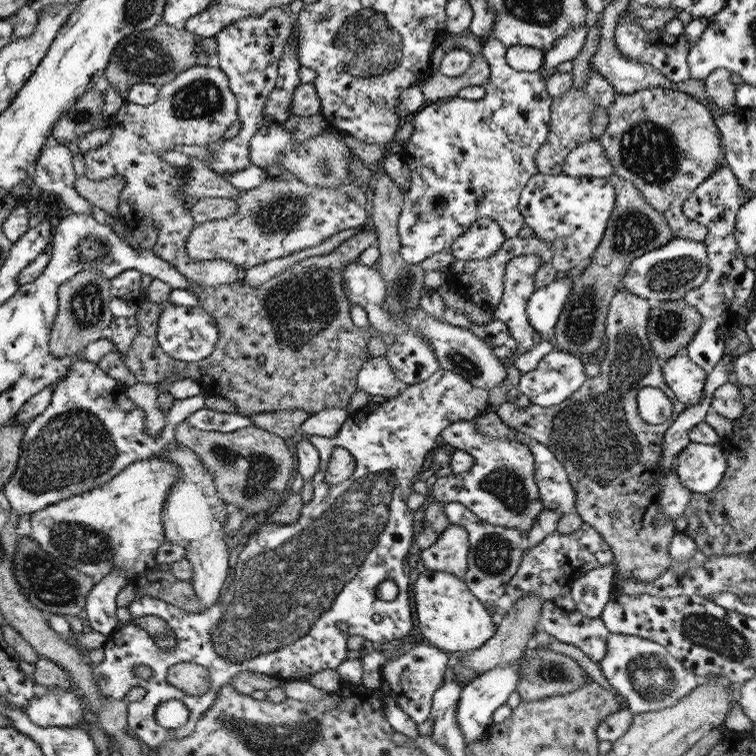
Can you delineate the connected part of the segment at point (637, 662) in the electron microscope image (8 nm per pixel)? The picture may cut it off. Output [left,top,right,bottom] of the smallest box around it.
[596,633,703,743]

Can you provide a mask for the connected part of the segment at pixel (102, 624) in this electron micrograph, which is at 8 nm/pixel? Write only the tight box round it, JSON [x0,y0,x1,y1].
[83,571,128,637]

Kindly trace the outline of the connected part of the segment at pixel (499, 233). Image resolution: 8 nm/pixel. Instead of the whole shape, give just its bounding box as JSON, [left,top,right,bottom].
[451,218,507,260]

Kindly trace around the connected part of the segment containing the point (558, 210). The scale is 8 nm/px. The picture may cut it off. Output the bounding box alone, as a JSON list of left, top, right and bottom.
[519,174,615,273]

